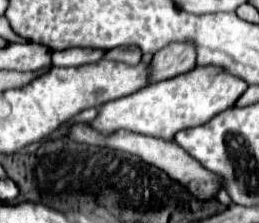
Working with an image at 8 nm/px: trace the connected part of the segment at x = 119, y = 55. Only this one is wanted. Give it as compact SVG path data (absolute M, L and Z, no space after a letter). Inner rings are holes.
M129 46L129 48L115 48L115 50L109 50L105 54L107 60L115 60L115 62L125 62L125 64L139 64L141 60L141 54L137 52L137 48Z

